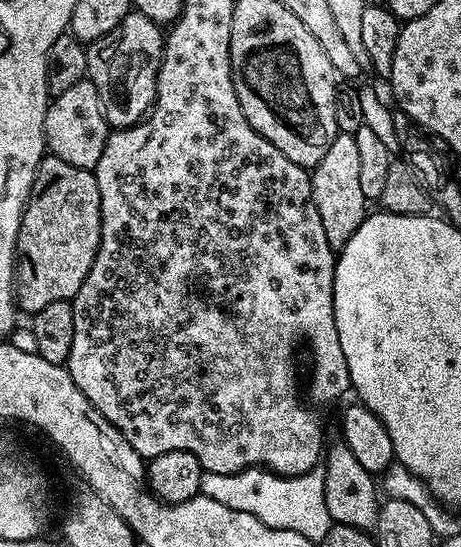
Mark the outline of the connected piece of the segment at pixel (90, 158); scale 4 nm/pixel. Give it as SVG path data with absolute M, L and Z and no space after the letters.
M82 80L50 101L45 120L46 147L72 167L92 170L99 162L111 128L105 119L101 91L93 80Z

